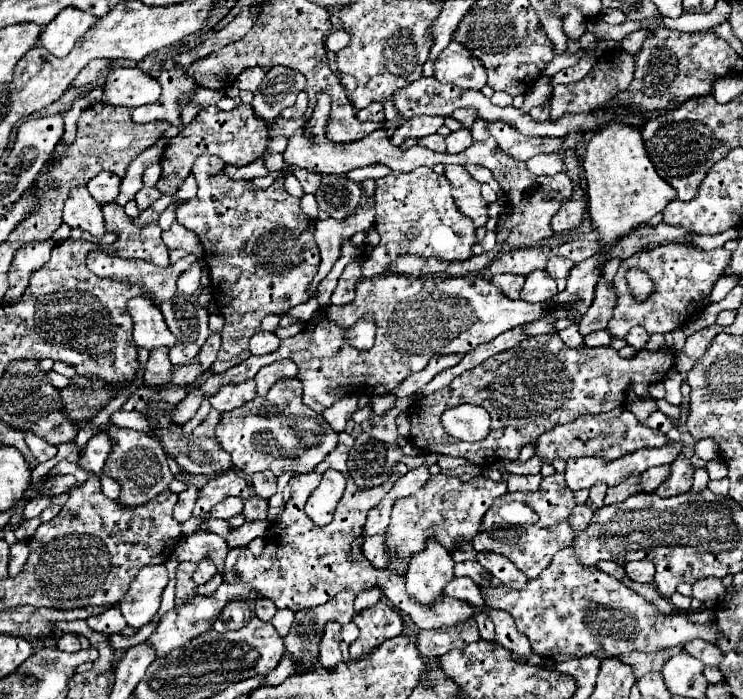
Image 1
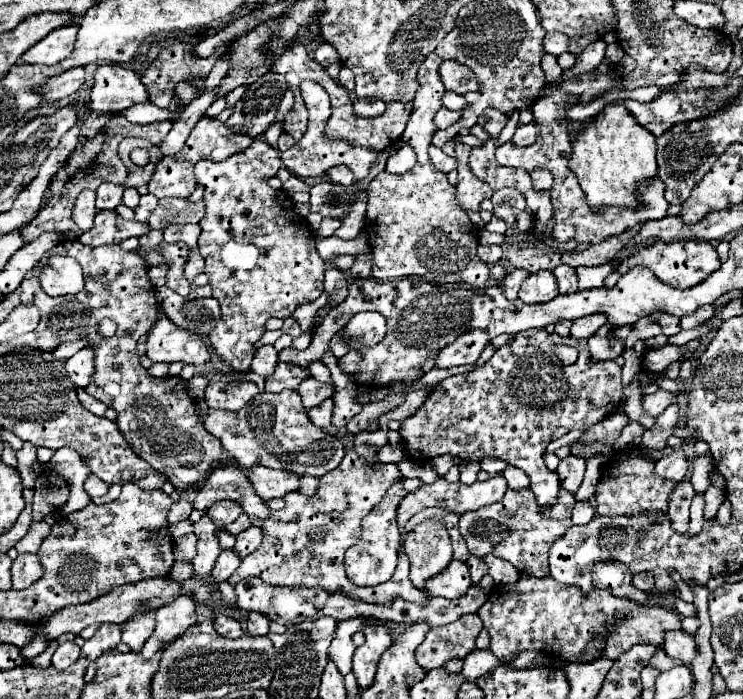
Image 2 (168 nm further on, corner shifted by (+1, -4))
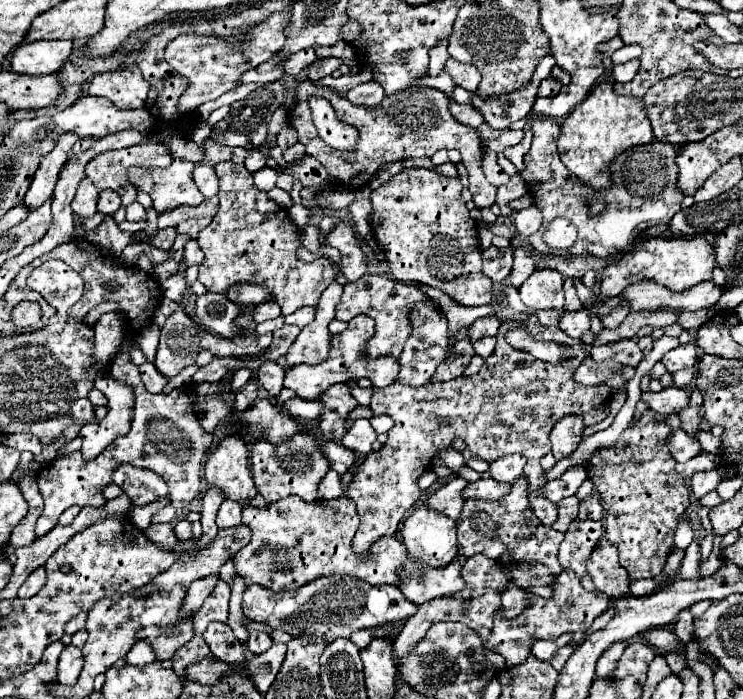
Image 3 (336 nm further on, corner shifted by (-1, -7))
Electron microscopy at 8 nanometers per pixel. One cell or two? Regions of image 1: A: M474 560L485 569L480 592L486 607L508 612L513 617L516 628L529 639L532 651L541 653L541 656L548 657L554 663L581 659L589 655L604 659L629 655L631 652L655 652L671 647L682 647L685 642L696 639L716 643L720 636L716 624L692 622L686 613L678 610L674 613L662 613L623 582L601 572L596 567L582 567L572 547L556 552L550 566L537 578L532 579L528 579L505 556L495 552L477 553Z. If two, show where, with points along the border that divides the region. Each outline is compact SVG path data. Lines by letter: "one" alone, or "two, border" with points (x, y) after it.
A: two, border (485, 569), (506, 585), (517, 589), (522, 587), (528, 579)

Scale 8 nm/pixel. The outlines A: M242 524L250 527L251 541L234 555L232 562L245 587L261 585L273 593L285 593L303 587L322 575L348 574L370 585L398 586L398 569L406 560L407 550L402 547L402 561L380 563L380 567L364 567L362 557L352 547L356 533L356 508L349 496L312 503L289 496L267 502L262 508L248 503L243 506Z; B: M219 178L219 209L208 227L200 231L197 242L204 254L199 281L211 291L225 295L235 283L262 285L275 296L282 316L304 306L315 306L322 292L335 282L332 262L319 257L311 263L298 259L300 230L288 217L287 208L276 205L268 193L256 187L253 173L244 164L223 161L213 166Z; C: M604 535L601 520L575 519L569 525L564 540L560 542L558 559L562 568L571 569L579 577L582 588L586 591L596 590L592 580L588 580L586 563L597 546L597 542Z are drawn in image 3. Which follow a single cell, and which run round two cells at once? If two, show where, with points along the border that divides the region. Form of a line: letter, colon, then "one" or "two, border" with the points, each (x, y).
A: one
B: one
C: one

